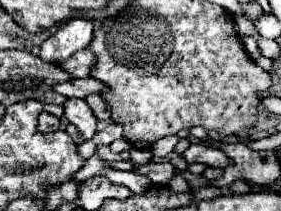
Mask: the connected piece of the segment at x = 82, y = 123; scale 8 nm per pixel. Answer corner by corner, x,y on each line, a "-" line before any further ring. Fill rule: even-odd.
70,98
66,104
64,104
64,116
68,118
70,124
74,124
86,140
90,140
96,132
96,124
98,124
98,118
94,116
92,108
86,104
86,100
80,100
80,98

